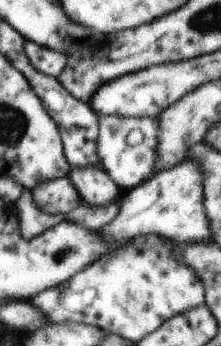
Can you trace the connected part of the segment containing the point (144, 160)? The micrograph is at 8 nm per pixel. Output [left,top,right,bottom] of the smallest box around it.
[99,116,158,191]

